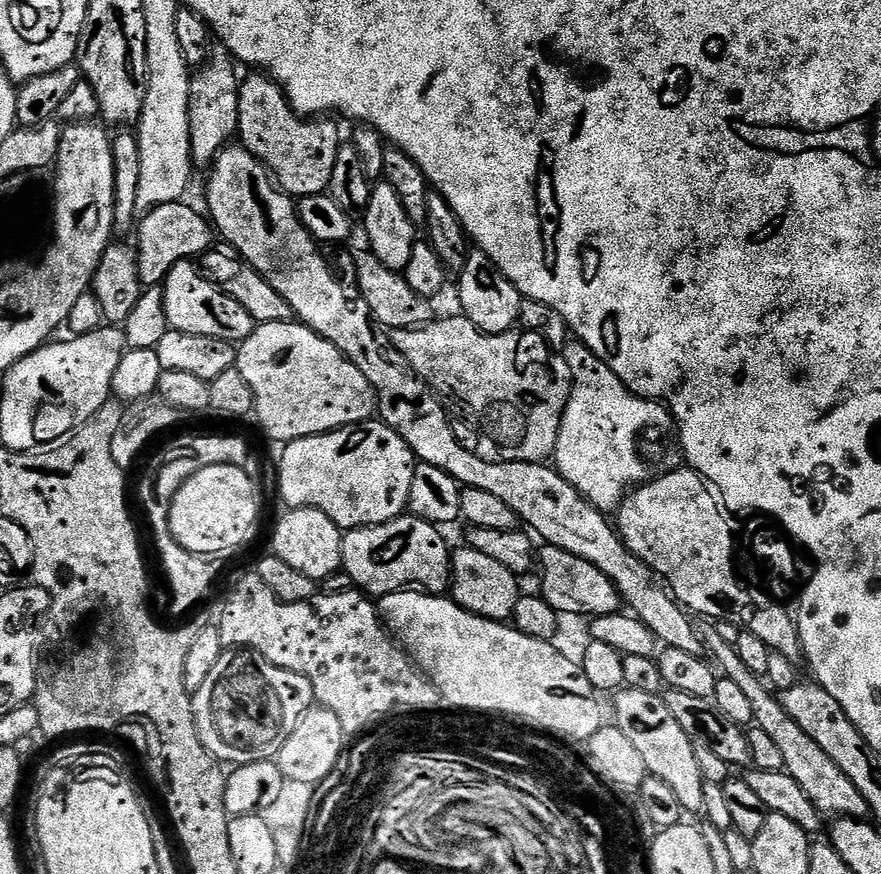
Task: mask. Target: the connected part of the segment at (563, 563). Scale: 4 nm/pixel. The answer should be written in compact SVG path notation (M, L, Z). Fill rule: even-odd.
M544 544L538 552L538 572L540 568L540 588L544 600L554 606L554 610L568 616L609 616L621 611L622 599L616 588L598 566L590 566L586 558L578 558L566 550L558 550L558 546Z

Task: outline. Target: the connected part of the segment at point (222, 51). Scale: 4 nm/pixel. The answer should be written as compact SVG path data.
M213 47L206 63L197 67L190 79L190 150L197 169L207 169L229 147L228 139L237 135L240 80L232 64L234 60L227 48Z

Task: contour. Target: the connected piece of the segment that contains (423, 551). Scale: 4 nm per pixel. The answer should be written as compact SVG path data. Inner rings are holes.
M405 514L385 524L353 528L342 536L343 575L353 580L359 591L372 598L415 586L433 594L444 594L452 583L452 552L439 527L417 516Z

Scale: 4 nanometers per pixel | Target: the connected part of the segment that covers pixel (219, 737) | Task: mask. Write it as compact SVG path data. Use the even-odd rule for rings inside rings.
M234 648L225 650L222 658L218 658L218 666L210 670L206 682L192 696L192 713L198 734L209 752L225 765L239 766L275 760L282 746L286 746L286 738L294 734L294 726L314 706L315 699L312 684L302 674L282 670L250 648Z

